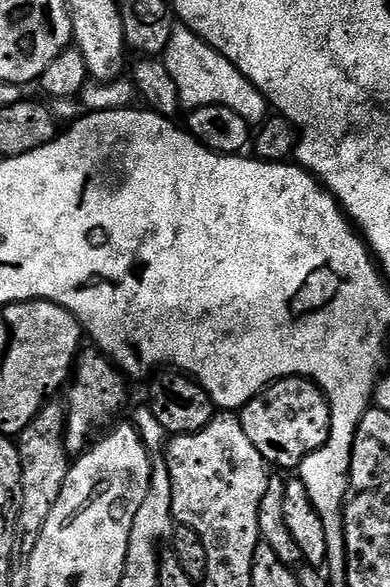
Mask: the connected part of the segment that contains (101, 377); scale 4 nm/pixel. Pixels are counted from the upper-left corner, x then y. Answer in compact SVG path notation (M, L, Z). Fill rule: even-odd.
M97 350L92 351L82 351L78 355L71 372L71 383L68 385L68 388L70 387L69 404L67 403L64 441L65 451L70 454L80 454L86 451L90 443L89 435L96 428L103 427L125 404L126 377L108 356Z

